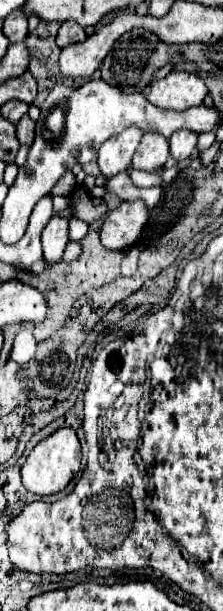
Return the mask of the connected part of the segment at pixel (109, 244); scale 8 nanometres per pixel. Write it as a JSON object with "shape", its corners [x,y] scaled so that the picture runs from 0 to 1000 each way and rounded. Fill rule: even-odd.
{"shape":[[[637,327],[538,331],[511,344],[493,344],[466,354],[448,373],[448,396],[484,409],[556,409],[628,390],[655,363],[664,363],[664,340]]]}

